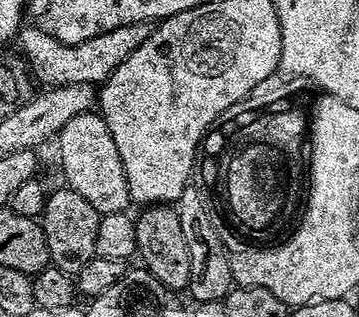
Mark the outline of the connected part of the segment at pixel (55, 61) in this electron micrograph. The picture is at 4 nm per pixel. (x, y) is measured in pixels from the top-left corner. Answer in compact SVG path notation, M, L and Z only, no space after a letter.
M149 22L125 24L122 28L113 28L113 32L101 32L81 44L65 44L46 29L38 30L30 24L24 25L17 35L18 53L25 59L36 83L44 87L65 86L67 84L102 84L145 40L149 40L153 26Z

